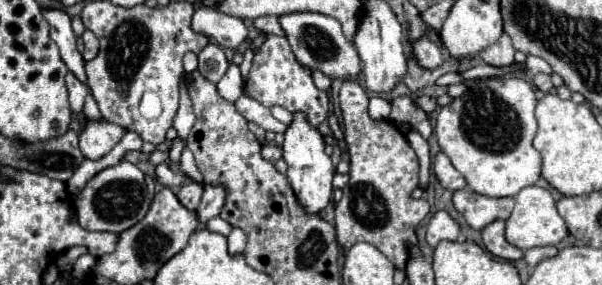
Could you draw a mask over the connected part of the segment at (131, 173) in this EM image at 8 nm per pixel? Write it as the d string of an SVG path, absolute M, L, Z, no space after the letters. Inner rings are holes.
M121 161L119 165L97 173L75 199L79 225L87 231L111 231L111 233L121 233L133 227L147 215L151 205L149 191L145 189L147 189L145 173L129 161Z

